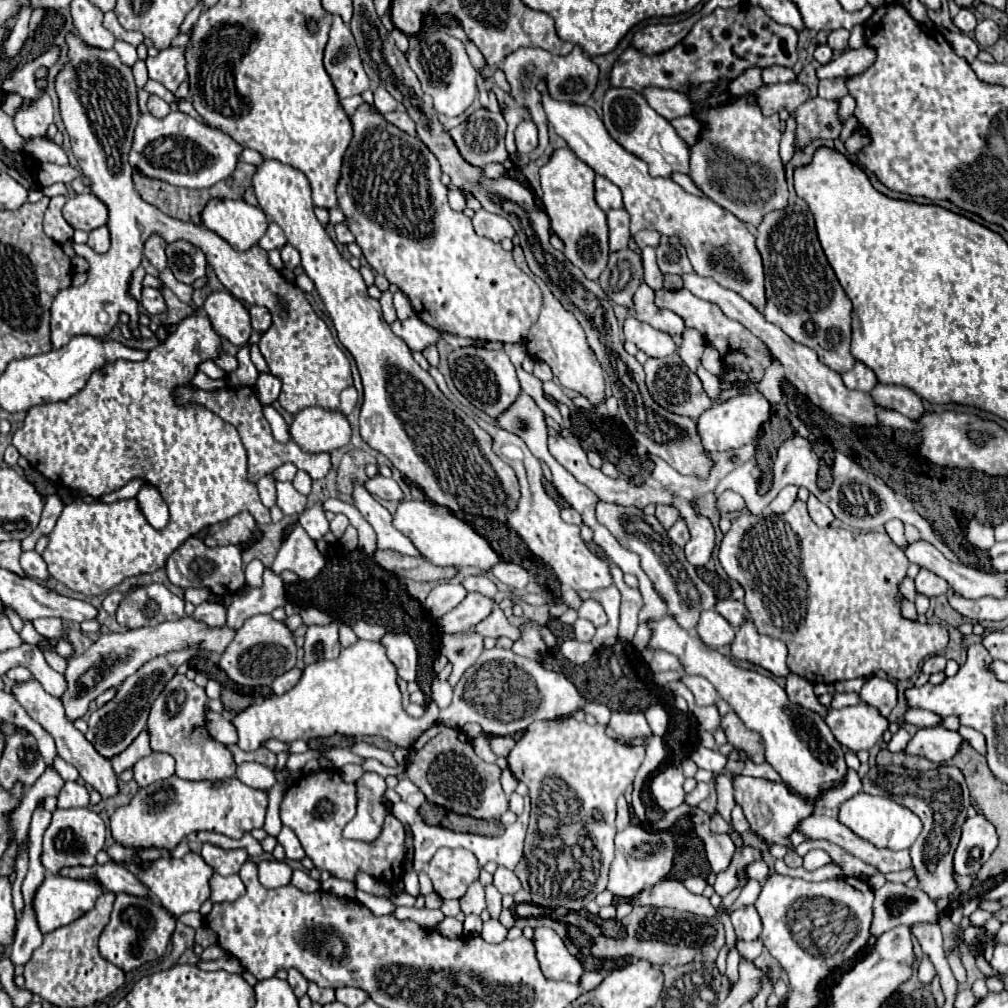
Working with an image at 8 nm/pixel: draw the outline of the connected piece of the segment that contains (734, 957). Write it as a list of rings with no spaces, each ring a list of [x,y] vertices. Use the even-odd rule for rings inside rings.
[[[733,950],[731,954],[729,954],[729,958],[727,958],[727,974],[729,974],[729,980],[735,984],[737,982],[737,968],[739,968],[739,960],[741,960],[741,956],[739,956],[739,952],[737,950]]]

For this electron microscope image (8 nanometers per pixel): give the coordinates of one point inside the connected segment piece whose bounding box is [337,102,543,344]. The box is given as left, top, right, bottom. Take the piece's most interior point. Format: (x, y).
(390, 190)

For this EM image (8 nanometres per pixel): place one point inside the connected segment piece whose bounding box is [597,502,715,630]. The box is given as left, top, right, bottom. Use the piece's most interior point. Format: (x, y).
(687, 595)

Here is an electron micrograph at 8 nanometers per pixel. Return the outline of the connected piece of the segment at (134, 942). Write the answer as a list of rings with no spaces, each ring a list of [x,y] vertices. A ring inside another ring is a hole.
[[[117,894],[111,920],[99,938],[99,952],[115,966],[129,972],[145,962],[163,956],[169,946],[173,930],[175,930],[175,916],[167,914],[167,910],[163,910],[163,906],[159,906],[157,900],[135,898],[133,894]]]

